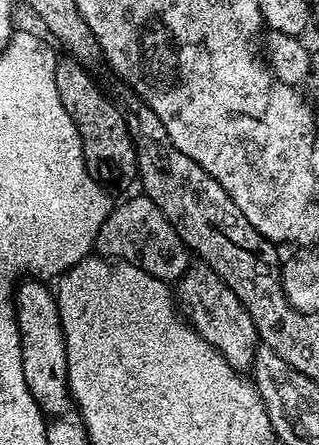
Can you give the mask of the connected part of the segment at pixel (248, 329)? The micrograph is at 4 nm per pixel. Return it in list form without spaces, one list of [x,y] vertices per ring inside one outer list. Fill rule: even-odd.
[[[199,262],[188,267],[187,273],[177,281],[177,308],[188,324],[195,329],[209,346],[213,346],[233,366],[236,372],[243,374],[254,365],[255,353],[260,347],[259,331],[255,329],[255,320],[249,310],[229,290],[229,286],[213,269]]]

